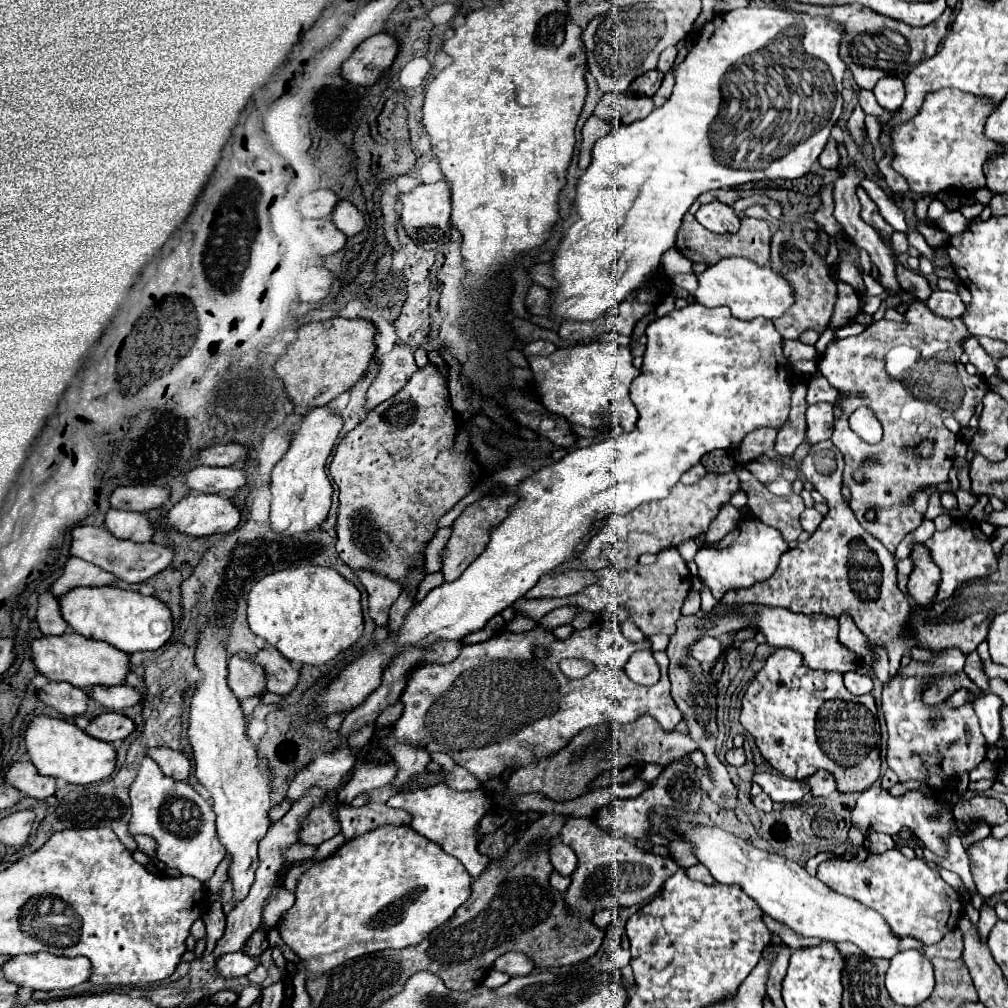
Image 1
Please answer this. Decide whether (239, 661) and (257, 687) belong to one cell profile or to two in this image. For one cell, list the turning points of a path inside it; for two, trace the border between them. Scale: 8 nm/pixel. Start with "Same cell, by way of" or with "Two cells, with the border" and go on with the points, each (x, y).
Same cell, by way of (250, 673)

